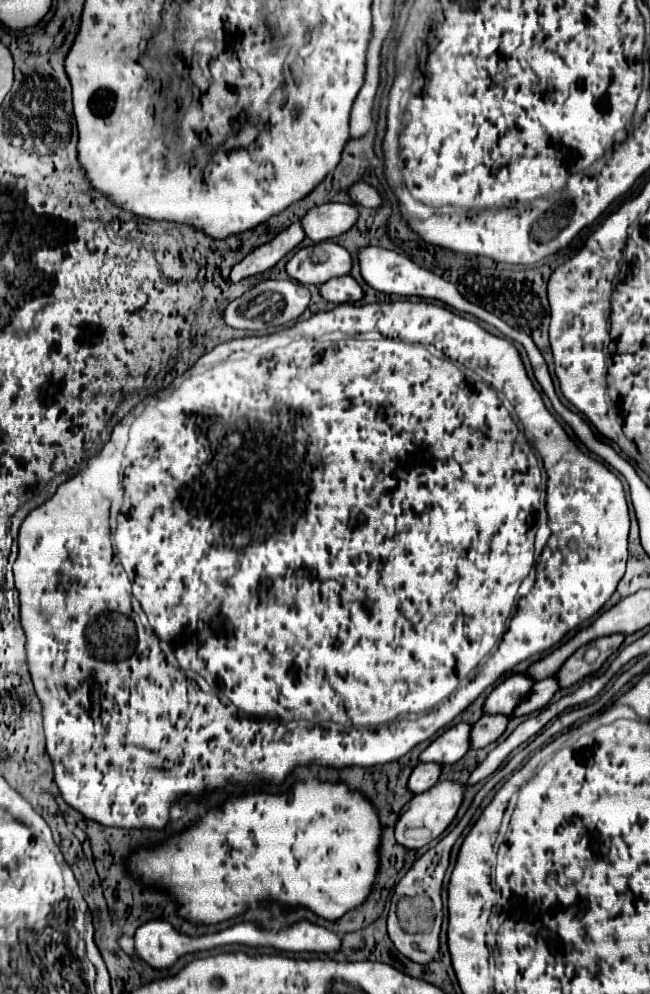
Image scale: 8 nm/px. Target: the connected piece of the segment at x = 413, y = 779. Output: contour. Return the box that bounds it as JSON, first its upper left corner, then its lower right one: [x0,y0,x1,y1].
[407,763,441,795]

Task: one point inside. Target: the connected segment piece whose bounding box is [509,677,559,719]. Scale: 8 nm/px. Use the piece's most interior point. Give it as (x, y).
(542, 692)

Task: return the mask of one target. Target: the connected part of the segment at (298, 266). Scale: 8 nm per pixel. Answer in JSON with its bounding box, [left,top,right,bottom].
[285,241,351,285]

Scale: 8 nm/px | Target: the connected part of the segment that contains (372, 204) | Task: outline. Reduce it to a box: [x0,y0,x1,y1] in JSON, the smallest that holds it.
[347,181,381,209]

